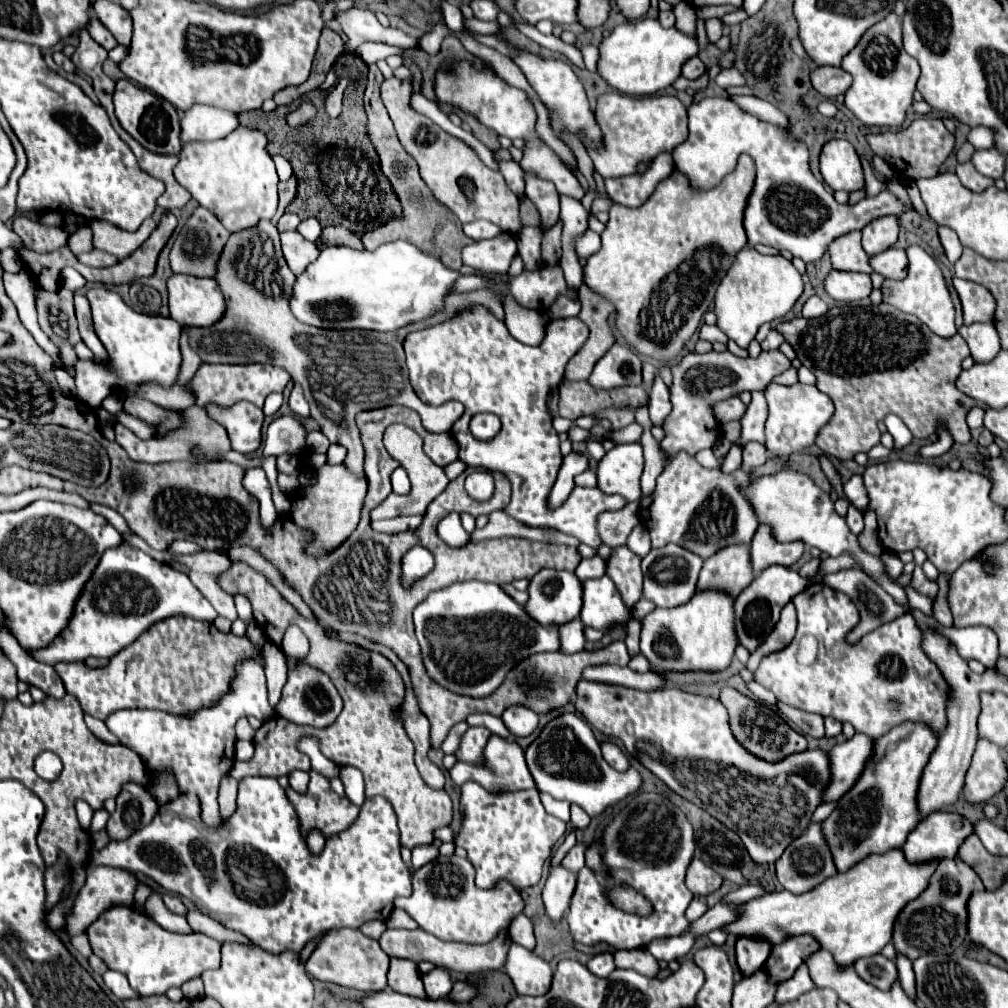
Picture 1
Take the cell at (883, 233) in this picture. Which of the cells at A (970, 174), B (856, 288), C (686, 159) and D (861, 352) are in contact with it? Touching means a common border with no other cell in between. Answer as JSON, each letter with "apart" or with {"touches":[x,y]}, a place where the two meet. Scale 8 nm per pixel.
{"A":"apart","B":"apart","C":{"touches":[877,218]},"D":"apart"}

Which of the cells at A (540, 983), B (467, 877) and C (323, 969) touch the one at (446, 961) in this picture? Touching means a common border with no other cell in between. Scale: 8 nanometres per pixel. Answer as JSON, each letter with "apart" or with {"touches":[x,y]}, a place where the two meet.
{"A":{"touches":[506,955]},"B":{"touches":[460,941]},"C":{"touches":[383,949]}}

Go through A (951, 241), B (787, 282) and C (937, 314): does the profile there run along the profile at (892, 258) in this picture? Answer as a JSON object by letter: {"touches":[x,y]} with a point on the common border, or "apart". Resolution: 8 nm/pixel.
{"A":"apart","B":"apart","C":{"touches":[906,267]}}

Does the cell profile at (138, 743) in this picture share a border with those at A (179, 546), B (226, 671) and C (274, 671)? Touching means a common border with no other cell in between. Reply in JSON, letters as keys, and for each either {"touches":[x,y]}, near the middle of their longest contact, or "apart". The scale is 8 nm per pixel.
{"A":"apart","B":{"touches":[193,710]},"C":{"touches":[266,685]}}

